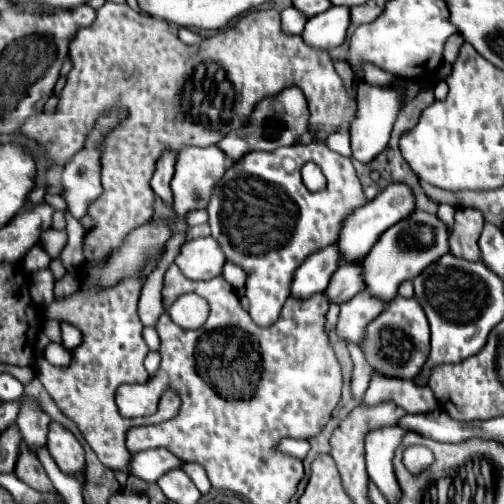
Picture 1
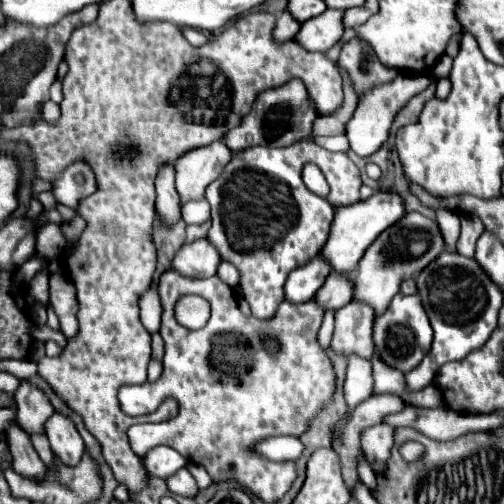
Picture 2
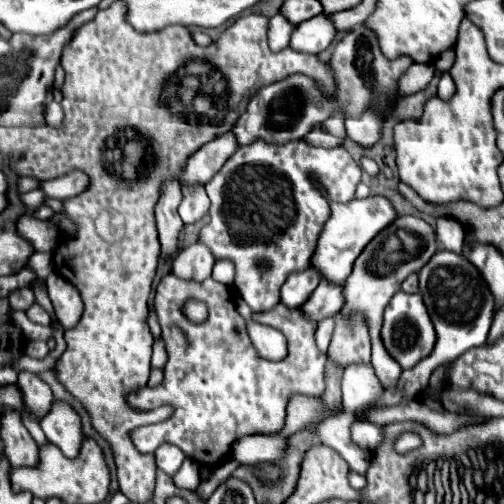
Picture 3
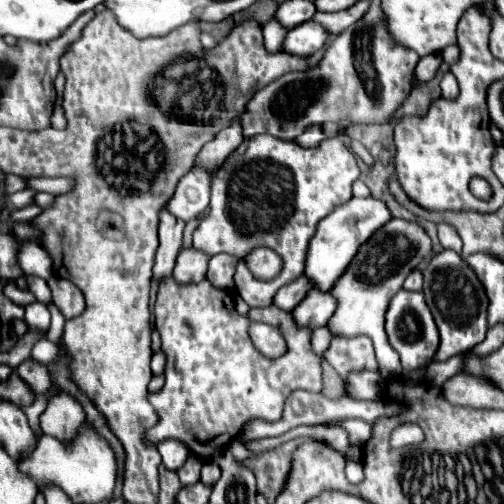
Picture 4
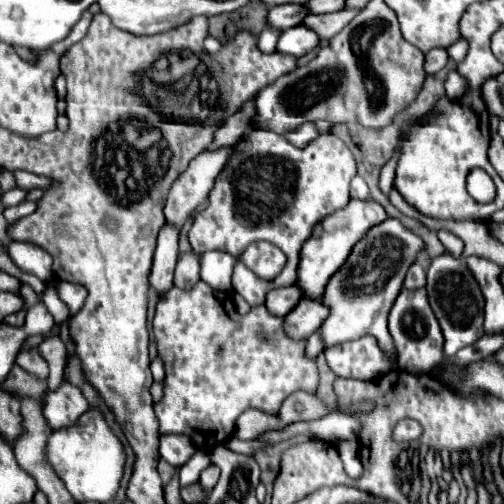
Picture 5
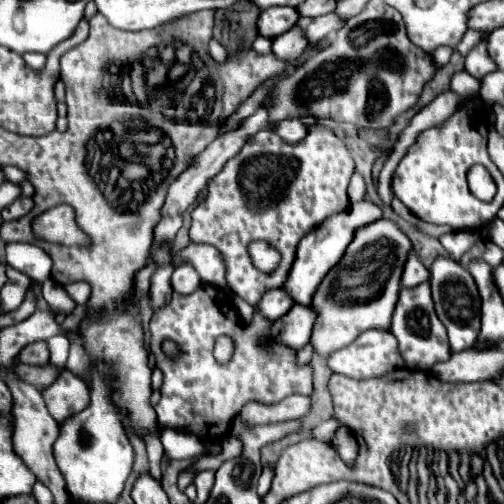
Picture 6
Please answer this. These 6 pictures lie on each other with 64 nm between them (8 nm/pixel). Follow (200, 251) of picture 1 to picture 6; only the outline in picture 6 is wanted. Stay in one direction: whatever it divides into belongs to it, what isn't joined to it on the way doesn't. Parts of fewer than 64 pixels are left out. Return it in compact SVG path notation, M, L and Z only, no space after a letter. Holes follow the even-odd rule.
M182 264L174 270L172 274L174 292L188 294L188 292L194 292L198 286L200 286L200 278L196 276L196 270L190 264Z

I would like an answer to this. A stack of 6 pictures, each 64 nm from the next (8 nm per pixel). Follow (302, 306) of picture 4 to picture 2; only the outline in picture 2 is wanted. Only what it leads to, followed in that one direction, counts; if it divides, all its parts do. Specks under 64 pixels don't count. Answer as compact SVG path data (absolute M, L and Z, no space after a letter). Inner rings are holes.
M332 272L324 280L322 288L316 292L314 300L326 312L328 310L336 312L338 308L342 308L344 304L348 304L352 300L352 280L350 280L350 276L340 276L340 274Z

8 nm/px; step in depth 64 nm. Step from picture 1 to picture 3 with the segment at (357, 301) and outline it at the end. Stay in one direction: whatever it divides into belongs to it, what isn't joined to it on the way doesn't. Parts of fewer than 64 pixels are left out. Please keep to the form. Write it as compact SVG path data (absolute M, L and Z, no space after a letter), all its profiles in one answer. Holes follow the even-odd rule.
M338 312L334 320L336 328L326 352L328 358L338 368L346 368L350 364L370 364L371 340L364 316L360 313L344 316Z

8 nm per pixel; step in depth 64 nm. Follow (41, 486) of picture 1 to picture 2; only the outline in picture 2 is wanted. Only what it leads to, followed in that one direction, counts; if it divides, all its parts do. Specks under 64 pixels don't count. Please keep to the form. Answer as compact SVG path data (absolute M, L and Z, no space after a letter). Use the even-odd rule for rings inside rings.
M12 420L10 428L4 430L4 436L8 436L8 448L12 452L12 470L22 476L42 478L46 474L46 466L34 450L30 436L16 428L16 420Z

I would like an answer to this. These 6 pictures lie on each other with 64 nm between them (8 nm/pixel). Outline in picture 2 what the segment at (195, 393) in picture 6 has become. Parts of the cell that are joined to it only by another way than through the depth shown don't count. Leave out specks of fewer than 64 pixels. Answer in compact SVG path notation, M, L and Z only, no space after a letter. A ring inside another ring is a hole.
M176 270L160 276L158 294L164 308L160 326L160 336L166 342L164 372L154 384L124 386L120 390L120 406L126 414L138 416L150 414L166 398L174 398L178 402L178 416L164 424L146 423L138 424L142 428L130 428L132 450L144 456L144 452L160 444L172 446L188 462L204 466L212 480L236 478L240 486L264 502L280 500L296 478L294 462L264 460L250 452L250 446L268 436L300 436L320 406L330 400L334 368L316 338L324 310L314 300L304 304L282 302L272 320L256 320L240 312L232 288L220 278L214 278L214 282L194 282ZM186 294L198 294L212 306L212 316L200 330L180 326L174 316L176 302ZM262 332L276 334L284 352L278 356L264 352L258 338Z

